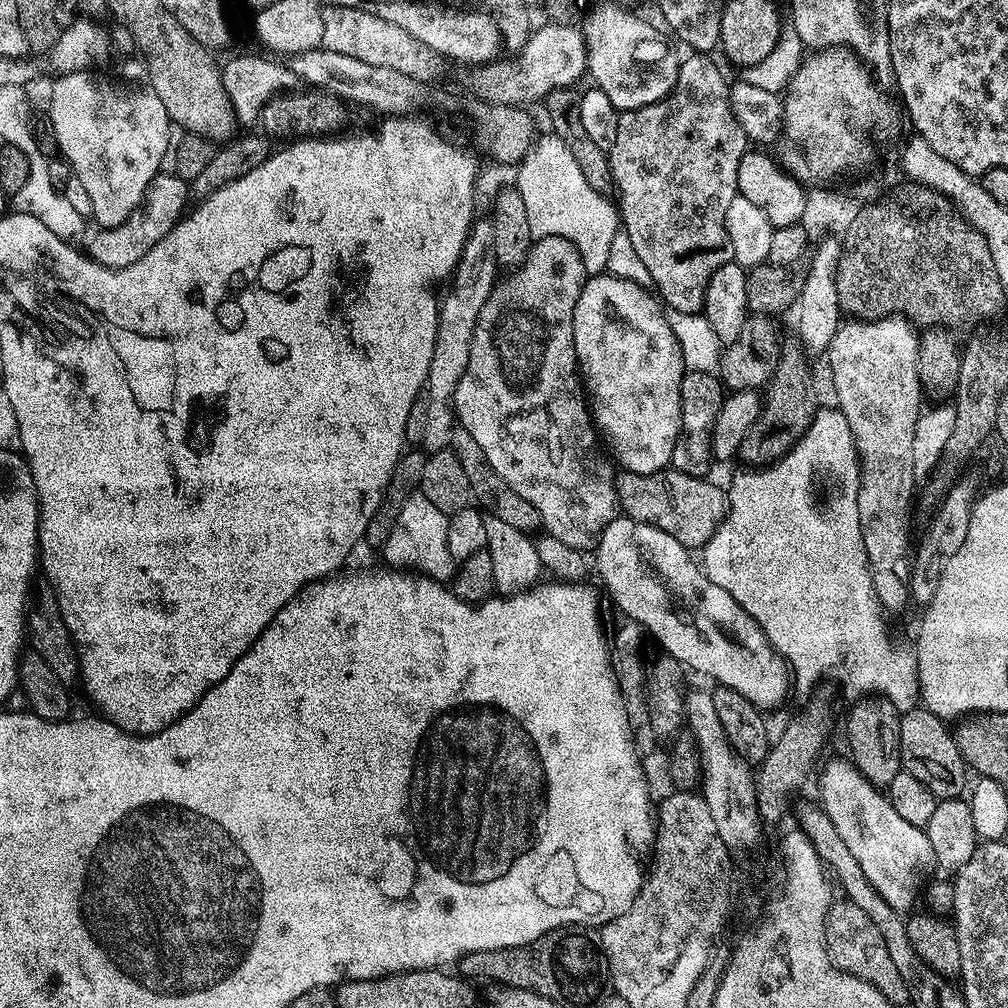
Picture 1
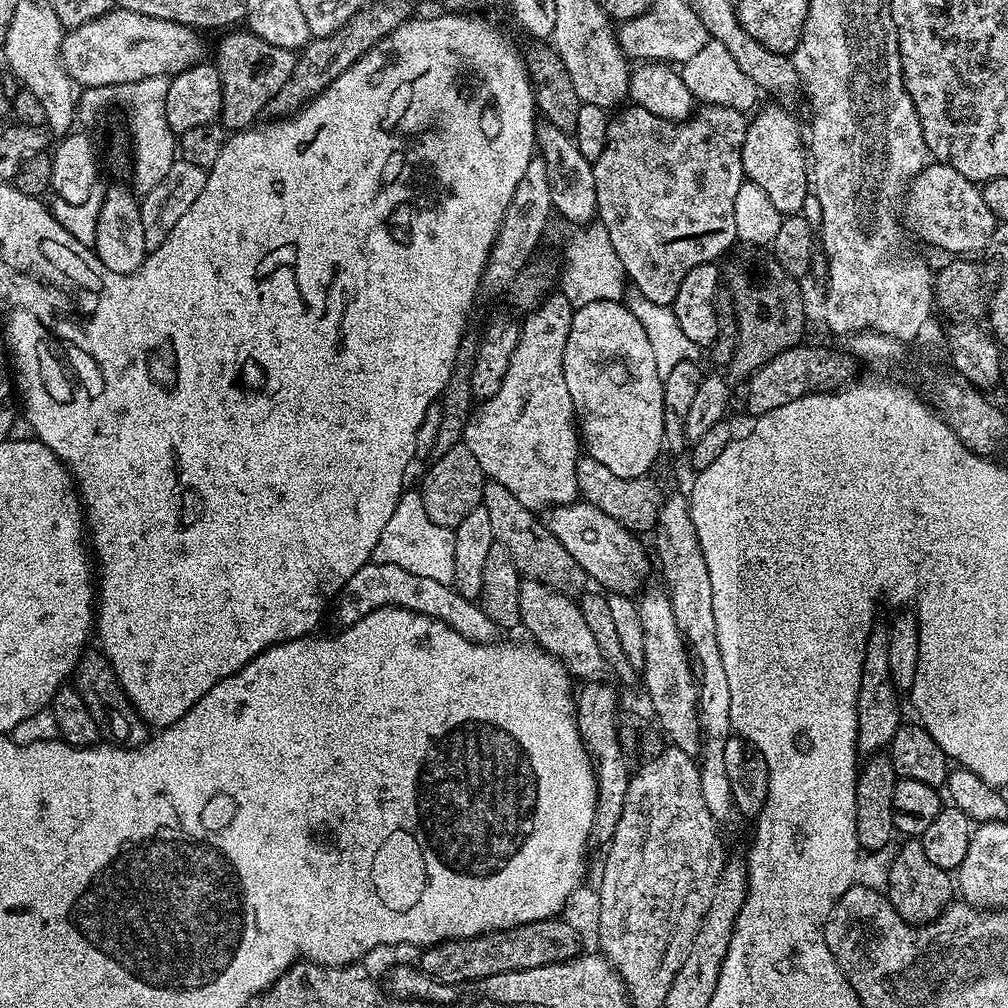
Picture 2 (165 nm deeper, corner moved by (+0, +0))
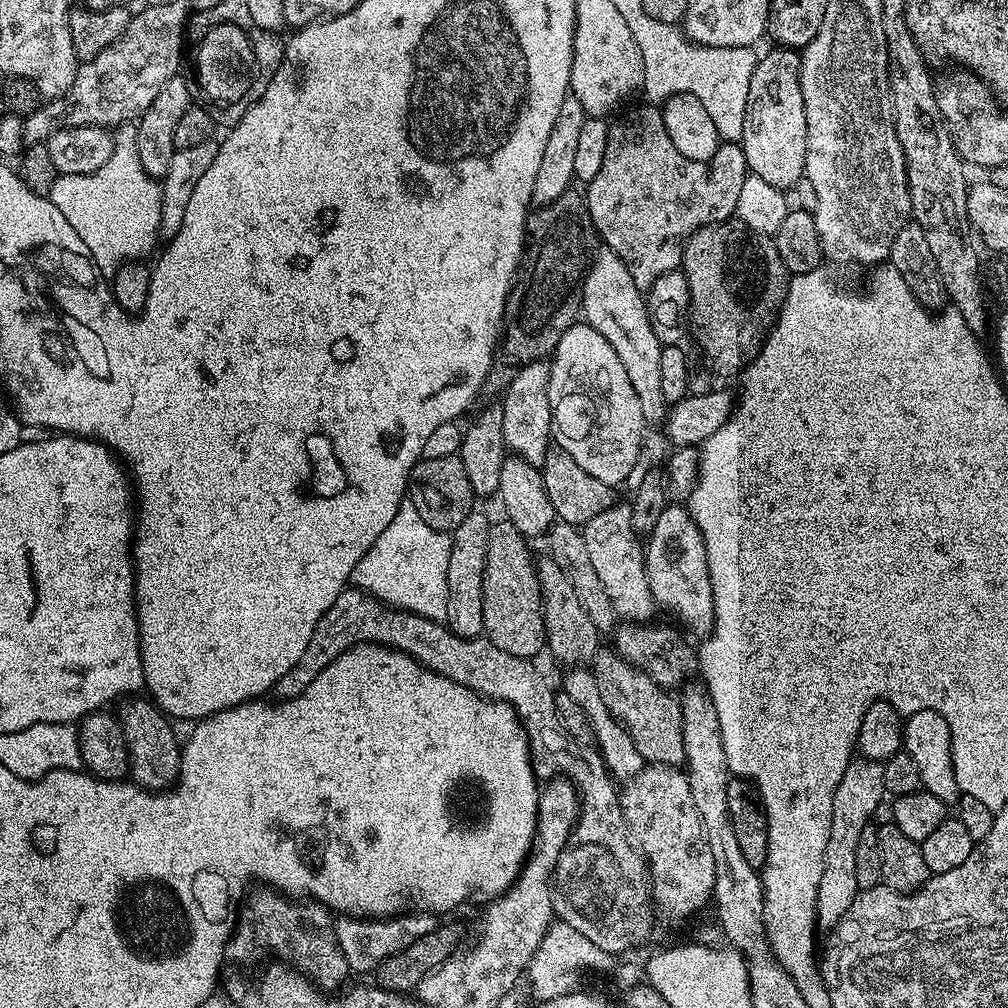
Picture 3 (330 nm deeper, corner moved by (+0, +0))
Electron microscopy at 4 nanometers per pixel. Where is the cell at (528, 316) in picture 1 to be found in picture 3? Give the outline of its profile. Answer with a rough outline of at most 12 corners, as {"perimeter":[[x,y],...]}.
{"perimeter":[[551,363],[515,369],[502,399],[505,449],[543,465]]}

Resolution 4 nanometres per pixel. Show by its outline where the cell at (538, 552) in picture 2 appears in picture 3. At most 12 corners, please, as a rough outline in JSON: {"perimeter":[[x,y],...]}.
{"perimeter":[[537,563],[544,638],[554,659],[587,665],[601,632],[570,578]]}

